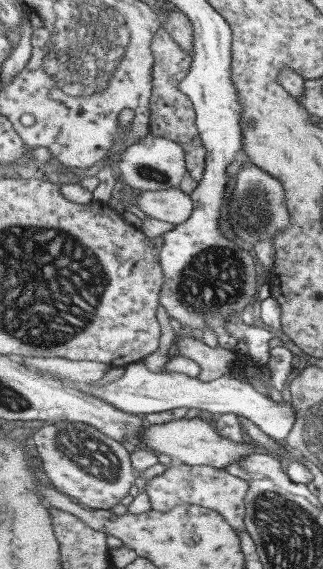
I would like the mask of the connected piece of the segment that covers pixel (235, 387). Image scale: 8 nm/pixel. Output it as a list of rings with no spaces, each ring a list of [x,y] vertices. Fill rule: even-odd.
[[[142,360],[126,366],[126,374],[116,382],[99,386],[97,382],[81,384],[81,382],[71,382],[61,376],[51,376],[47,372],[36,370],[42,376],[56,379],[68,386],[76,387],[86,391],[95,397],[101,398],[104,402],[116,406],[126,413],[154,414],[174,410],[175,408],[198,409],[208,413],[220,413],[221,415],[233,414],[239,417],[246,417],[255,425],[258,425],[268,436],[278,440],[286,440],[290,430],[296,424],[296,414],[290,403],[274,402],[272,398],[266,396],[262,391],[256,390],[240,372],[234,371],[216,380],[204,382],[199,378],[192,378],[180,372],[162,373],[151,371]]]

